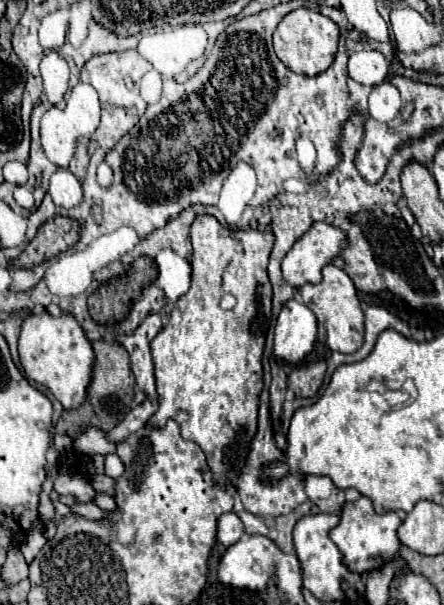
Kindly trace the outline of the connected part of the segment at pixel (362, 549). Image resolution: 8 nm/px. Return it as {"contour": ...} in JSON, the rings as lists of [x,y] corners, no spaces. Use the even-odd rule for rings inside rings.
{"contour":[[[362,496],[358,502],[346,502],[342,512],[340,512],[340,524],[330,532],[332,542],[340,548],[344,554],[344,562],[352,572],[368,572],[382,568],[388,564],[400,550],[400,540],[396,536],[398,526],[402,520],[398,518],[396,512],[386,512],[386,514],[376,514],[372,508],[370,498]]]}

